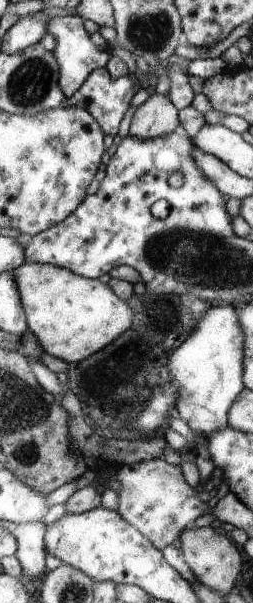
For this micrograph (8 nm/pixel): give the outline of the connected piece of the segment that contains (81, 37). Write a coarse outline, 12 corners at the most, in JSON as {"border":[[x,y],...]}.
{"border":[[79,16],[51,17],[63,93],[73,95],[112,56]]}

